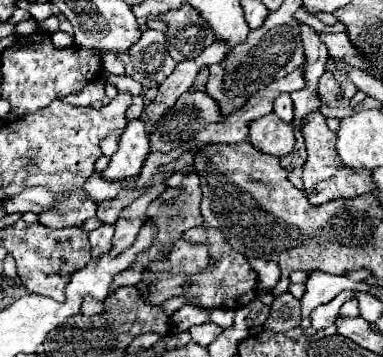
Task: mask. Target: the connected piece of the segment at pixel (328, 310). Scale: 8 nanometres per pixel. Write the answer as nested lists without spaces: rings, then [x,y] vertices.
[[[345,290],[345,292],[341,292],[339,296],[335,296],[329,304],[319,306],[319,308],[311,314],[311,326],[317,328],[317,330],[331,326],[331,324],[335,322],[335,316],[337,316],[341,304],[343,304],[345,300],[349,300],[349,298],[353,298],[353,296],[355,296],[355,294],[353,294],[351,290]]]

